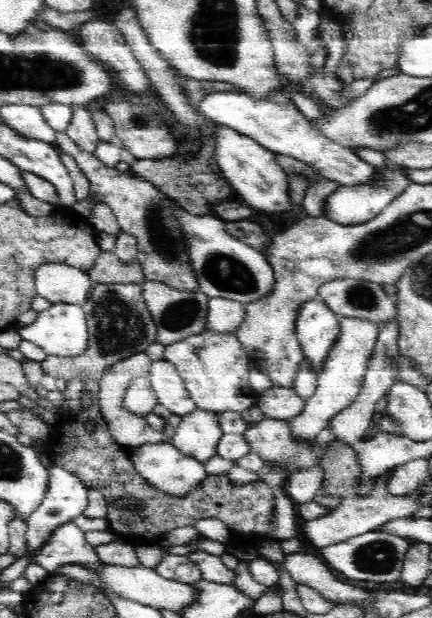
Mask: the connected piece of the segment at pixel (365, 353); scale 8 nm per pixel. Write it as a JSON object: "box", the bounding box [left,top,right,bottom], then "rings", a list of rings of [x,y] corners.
{"box":[289,317,379,442],"rings":[[[340,317],[340,332],[334,346],[329,350],[321,371],[317,374],[317,386],[314,394],[305,400],[304,411],[289,420],[292,435],[301,442],[312,442],[315,437],[329,428],[330,420],[349,408],[358,399],[362,382],[375,342],[379,335],[379,326],[363,318]]]}

